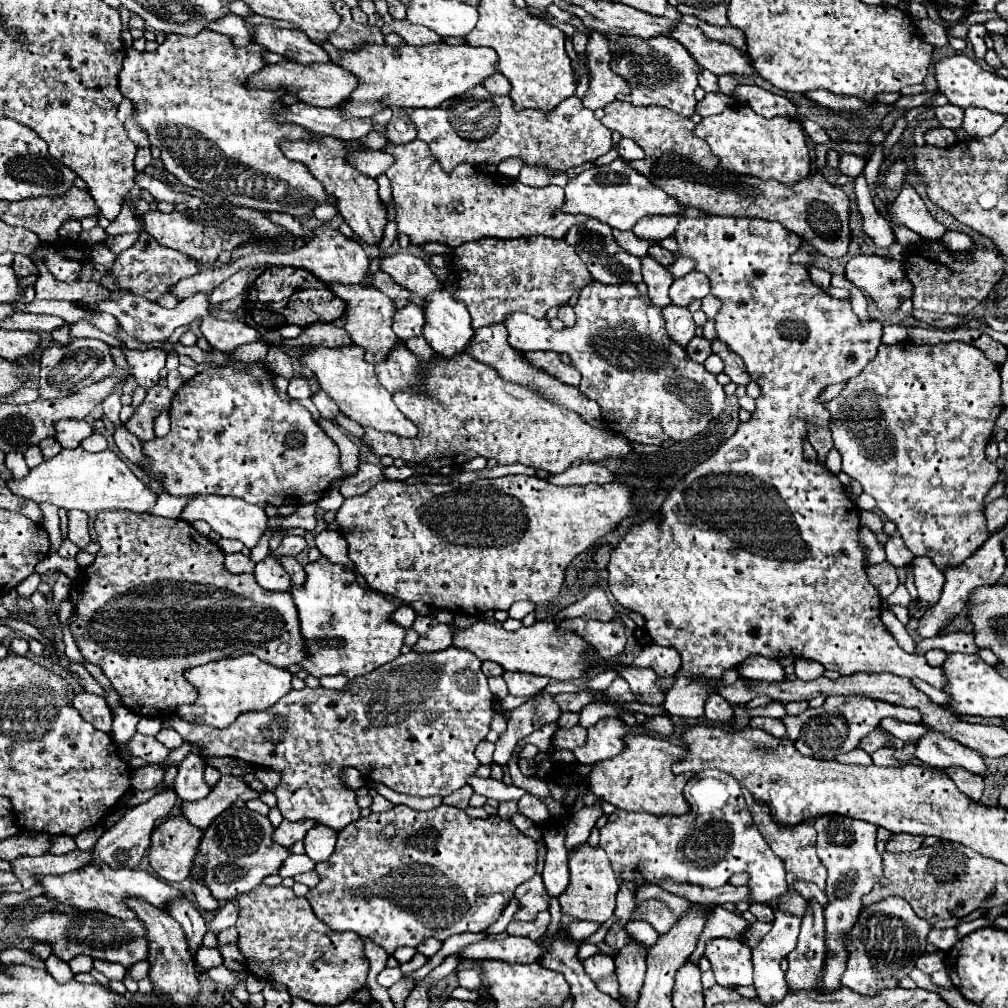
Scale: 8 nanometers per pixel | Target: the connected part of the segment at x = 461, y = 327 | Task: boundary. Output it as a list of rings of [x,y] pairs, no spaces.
[[[445,287],[423,297],[423,301],[423,335],[433,347],[433,351],[441,353],[443,357],[453,357],[455,353],[465,351],[473,335],[473,327],[463,303],[455,301]]]

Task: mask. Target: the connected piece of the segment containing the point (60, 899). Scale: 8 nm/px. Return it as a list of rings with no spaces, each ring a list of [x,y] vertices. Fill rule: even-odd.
[[[89,863],[79,871],[71,871],[65,875],[39,875],[35,879],[43,887],[43,895],[57,901],[57,903],[65,903],[65,905],[77,907],[81,911],[83,909],[97,909],[97,911],[103,911],[103,913],[119,917],[119,919],[133,919],[135,917],[135,913],[131,909],[127,909],[127,905],[125,905],[127,897],[141,897],[155,907],[165,907],[165,903],[169,899],[183,895],[181,891],[173,889],[171,885],[153,877],[147,871],[141,871],[141,869],[137,869],[137,871],[135,869],[117,869],[115,871],[115,869],[107,867],[105,863],[101,867]]]

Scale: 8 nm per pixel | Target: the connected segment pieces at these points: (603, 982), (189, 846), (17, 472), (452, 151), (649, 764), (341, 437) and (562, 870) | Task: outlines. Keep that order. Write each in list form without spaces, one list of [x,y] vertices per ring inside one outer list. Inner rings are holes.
[[[613,973],[611,977],[607,977],[607,979],[597,979],[595,983],[597,983],[599,991],[603,991],[603,993],[611,995],[613,999],[621,999],[621,993],[619,993],[619,983],[617,983],[617,975],[615,975],[615,973]]]
[[[183,815],[161,821],[151,835],[149,865],[161,879],[169,883],[187,879],[191,859],[195,857],[201,837],[201,829],[191,827]]]
[[[9,453],[9,455],[5,457],[5,463],[7,463],[7,467],[11,467],[15,479],[25,477],[25,475],[29,473],[29,467],[27,467],[27,463],[25,463],[25,459],[23,459],[21,453]]]
[[[481,85],[471,91],[447,99],[435,109],[415,109],[411,119],[417,127],[417,137],[423,139],[445,171],[453,171],[459,163],[501,163],[507,157],[521,157],[527,165],[547,165],[561,171],[597,159],[611,149],[611,131],[595,119],[593,111],[585,109],[581,99],[569,97],[561,101],[549,115],[543,111],[523,109],[517,113],[509,97],[497,97]]]
[[[629,735],[623,741],[625,747],[619,755],[599,761],[591,767],[587,775],[589,789],[617,809],[651,811],[653,815],[683,815],[683,811],[687,811],[687,801],[683,799],[687,775],[675,775],[671,767],[683,757],[685,751],[667,739],[651,735]]]
[[[319,417],[317,423],[327,433],[327,437],[331,437],[339,445],[339,449],[341,449],[341,467],[349,473],[355,473],[357,465],[359,465],[359,447],[339,429],[339,425],[331,423],[329,419]]]
[[[559,829],[554,833],[546,830],[544,842],[547,843],[547,861],[543,867],[543,881],[549,897],[559,897],[569,885],[569,867],[567,867],[567,847],[565,831]]]

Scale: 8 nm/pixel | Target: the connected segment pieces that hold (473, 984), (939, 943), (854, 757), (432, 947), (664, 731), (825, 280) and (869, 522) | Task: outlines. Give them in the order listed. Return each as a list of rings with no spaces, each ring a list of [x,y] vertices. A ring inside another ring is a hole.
[[[461,969],[461,971],[457,973],[459,985],[465,987],[465,989],[469,989],[469,991],[473,991],[473,989],[477,989],[477,987],[481,985],[481,979],[479,979],[479,977],[481,977],[481,975],[479,975],[479,971],[475,971],[475,969]]]
[[[931,929],[927,939],[941,951],[949,951],[959,941],[959,935],[957,935],[957,929]]]
[[[855,749],[855,751],[849,751],[849,753],[843,753],[843,755],[837,755],[837,761],[839,763],[853,763],[853,765],[871,765],[871,757],[867,753],[863,753],[861,749]]]
[[[429,937],[429,939],[423,939],[419,945],[417,945],[417,951],[419,953],[423,953],[425,957],[431,957],[431,955],[435,955],[439,949],[441,949],[441,941],[439,939],[435,939],[435,937]]]
[[[657,715],[657,717],[653,717],[649,723],[645,723],[645,729],[655,731],[655,733],[661,735],[661,737],[669,737],[669,735],[673,733],[673,723],[669,721],[669,717]]]
[[[812,265],[809,267],[809,273],[811,280],[824,290],[831,285],[831,274],[829,272]]]
[[[861,511],[861,523],[867,525],[873,533],[883,533],[883,521],[871,511]]]

